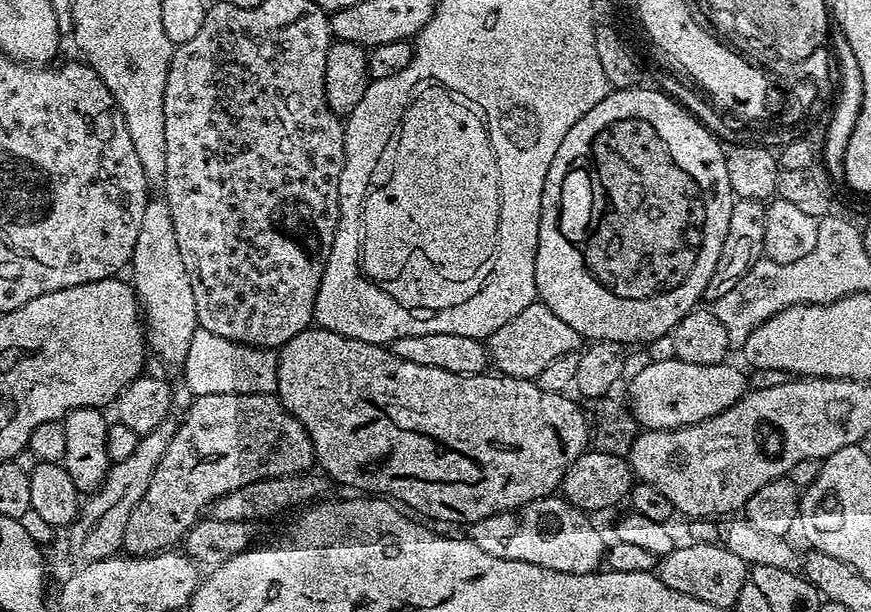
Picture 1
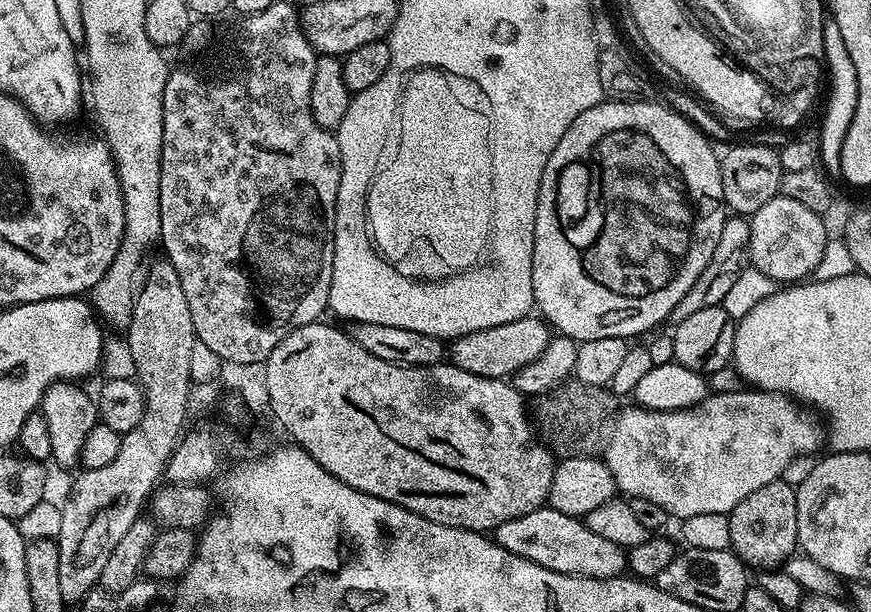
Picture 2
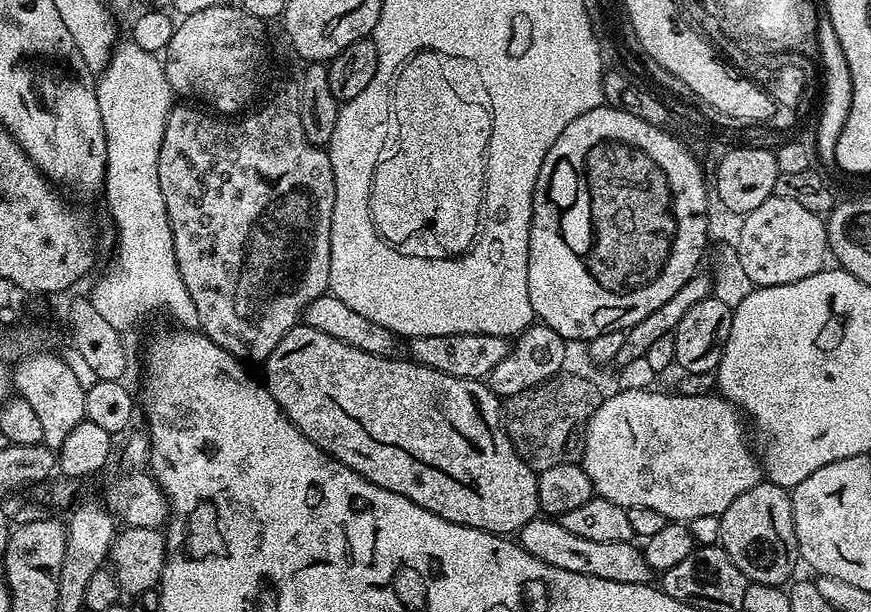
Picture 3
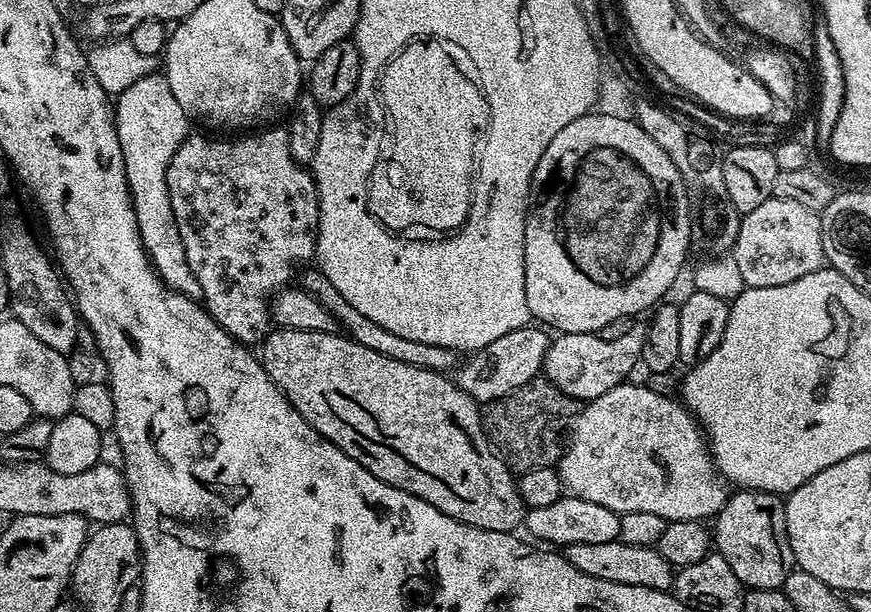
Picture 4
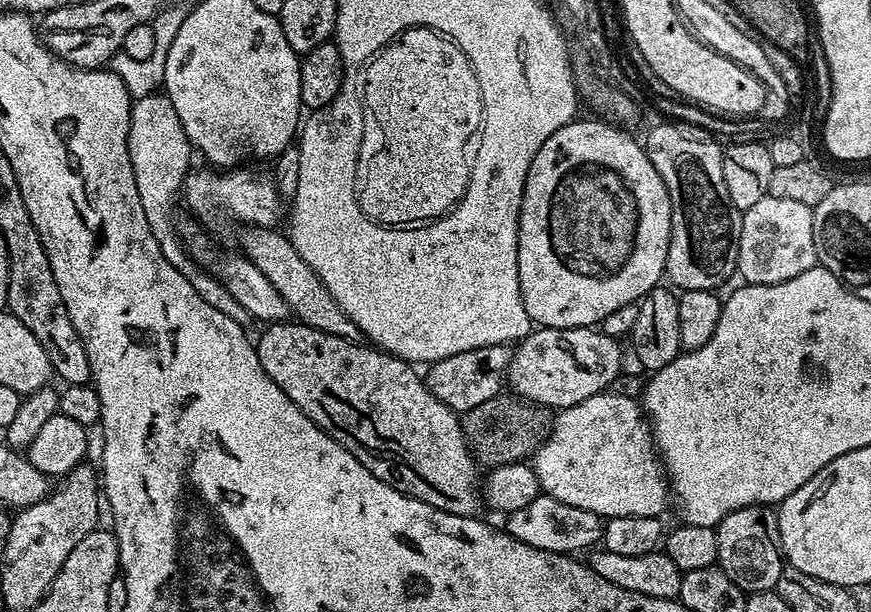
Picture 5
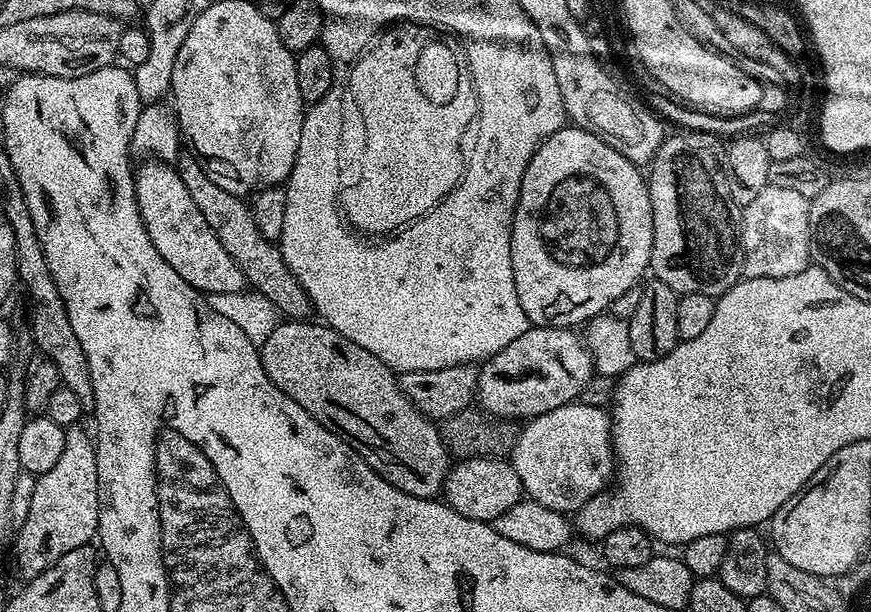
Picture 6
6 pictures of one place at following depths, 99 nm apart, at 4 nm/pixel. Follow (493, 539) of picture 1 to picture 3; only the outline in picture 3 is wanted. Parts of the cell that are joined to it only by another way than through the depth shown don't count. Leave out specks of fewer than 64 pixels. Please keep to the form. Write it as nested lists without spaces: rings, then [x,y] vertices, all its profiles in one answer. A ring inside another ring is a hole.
[[[537,518],[526,522],[518,533],[518,542],[534,558],[542,558],[550,566],[558,566],[558,570],[570,570],[574,574],[586,574],[594,578],[606,578],[610,582],[626,582],[627,584],[646,584],[653,579],[652,567],[639,547],[632,542],[590,542],[590,538],[578,538],[578,534],[570,534],[566,526],[560,524],[556,518]]]

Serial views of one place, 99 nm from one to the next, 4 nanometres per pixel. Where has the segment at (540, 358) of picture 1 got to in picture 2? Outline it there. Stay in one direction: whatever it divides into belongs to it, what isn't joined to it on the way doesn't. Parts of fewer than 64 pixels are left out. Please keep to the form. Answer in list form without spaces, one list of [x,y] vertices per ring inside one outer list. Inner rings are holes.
[[[529,314],[514,322],[506,322],[503,326],[490,326],[486,330],[474,330],[470,334],[455,337],[446,356],[453,366],[470,374],[502,380],[515,376],[522,366],[530,366],[530,362],[534,362],[534,358],[546,350],[549,339],[549,325],[539,315]]]

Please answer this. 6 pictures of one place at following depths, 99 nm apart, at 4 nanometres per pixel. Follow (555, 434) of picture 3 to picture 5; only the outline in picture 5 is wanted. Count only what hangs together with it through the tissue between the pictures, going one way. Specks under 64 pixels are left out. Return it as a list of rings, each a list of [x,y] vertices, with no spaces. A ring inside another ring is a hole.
[[[501,394],[474,406],[474,410],[463,413],[464,437],[468,449],[481,465],[499,466],[518,464],[536,455],[544,439],[552,429],[553,413],[540,404],[521,400],[515,394]],[[508,395],[508,396],[507,396]]]

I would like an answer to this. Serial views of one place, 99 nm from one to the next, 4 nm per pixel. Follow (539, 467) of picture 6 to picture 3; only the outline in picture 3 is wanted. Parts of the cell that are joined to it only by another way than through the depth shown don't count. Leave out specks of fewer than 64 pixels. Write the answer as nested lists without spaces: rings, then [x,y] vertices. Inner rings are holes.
[[[649,389],[616,390],[613,396],[605,395],[601,399],[598,410],[594,410],[584,435],[584,455],[582,457],[582,467],[590,478],[593,493],[610,502],[618,502],[618,506],[623,508],[643,506],[650,510],[658,510],[658,514],[662,514],[665,521],[668,522],[693,522],[692,520],[700,520],[703,516],[719,518],[740,494],[745,493],[746,490],[762,480],[762,468],[758,463],[757,453],[756,456],[752,453],[752,448],[748,445],[747,438],[744,437],[745,417],[735,404],[725,400],[719,394],[713,394],[713,396],[675,396],[672,392],[654,391]]]

